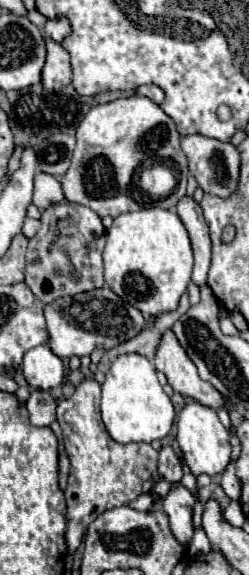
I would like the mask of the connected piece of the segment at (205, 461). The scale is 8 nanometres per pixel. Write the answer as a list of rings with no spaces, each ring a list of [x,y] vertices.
[[[189,402],[181,414],[177,416],[177,442],[179,448],[183,452],[185,464],[189,466],[189,470],[199,476],[199,474],[221,474],[225,470],[225,466],[229,464],[231,458],[231,446],[229,446],[229,432],[227,428],[221,424],[217,412],[209,406],[203,406],[199,402]]]

